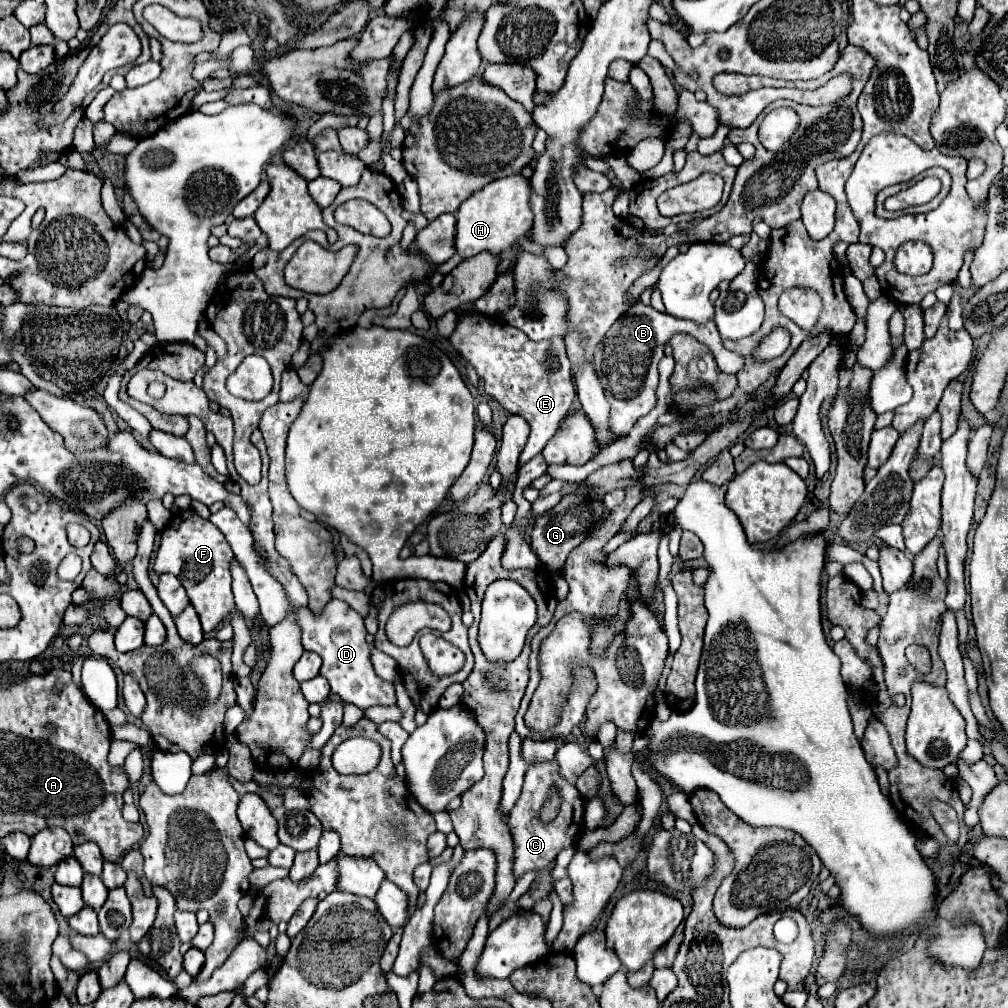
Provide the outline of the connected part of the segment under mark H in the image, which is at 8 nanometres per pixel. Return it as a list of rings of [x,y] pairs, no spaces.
[[[521,174],[505,176],[487,184],[481,192],[475,192],[467,198],[457,210],[457,228],[455,228],[455,250],[461,258],[473,258],[479,252],[491,252],[493,256],[503,256],[511,248],[521,246],[523,249],[543,255],[553,269],[562,268],[567,262],[567,254],[562,247],[539,246],[525,238],[525,232],[531,230],[533,212],[529,208],[529,180]]]

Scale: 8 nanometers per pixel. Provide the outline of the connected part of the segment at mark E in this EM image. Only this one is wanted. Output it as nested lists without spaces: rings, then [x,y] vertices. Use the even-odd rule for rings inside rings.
[[[475,310],[459,314],[455,332],[451,334],[449,342],[465,360],[477,368],[485,392],[505,410],[519,414],[529,422],[531,434],[519,456],[519,466],[541,454],[545,444],[555,436],[559,422],[571,410],[575,398],[571,362],[565,352],[565,342],[559,336],[553,340],[533,342],[525,336],[525,332],[505,324],[501,318],[485,316]]]

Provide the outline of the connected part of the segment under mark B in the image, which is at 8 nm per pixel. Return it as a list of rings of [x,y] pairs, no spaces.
[[[635,302],[623,316],[617,320],[605,338],[597,344],[595,348],[595,368],[597,376],[601,376],[601,384],[605,388],[605,394],[611,400],[611,418],[609,418],[609,428],[615,432],[617,438],[629,434],[633,424],[651,412],[655,406],[655,390],[659,384],[659,372],[657,364],[665,356],[665,344],[671,340],[675,334],[689,334],[697,338],[699,342],[707,344],[711,352],[717,358],[717,364],[721,372],[735,374],[741,368],[741,358],[735,352],[729,352],[723,346],[723,340],[719,336],[719,330],[713,320],[707,324],[697,324],[691,320],[679,320],[675,316],[669,316],[665,312],[657,312],[653,306],[645,306],[643,302]]]

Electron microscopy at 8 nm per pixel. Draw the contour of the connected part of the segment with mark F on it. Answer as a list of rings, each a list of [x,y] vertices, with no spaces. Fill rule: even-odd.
[[[185,510],[175,514],[175,518],[163,528],[161,544],[155,554],[153,570],[157,574],[171,572],[185,586],[193,608],[201,618],[203,632],[213,632],[233,610],[233,592],[231,592],[231,576],[229,576],[229,560],[233,560],[233,550],[229,542],[209,520],[201,518],[193,510]]]

